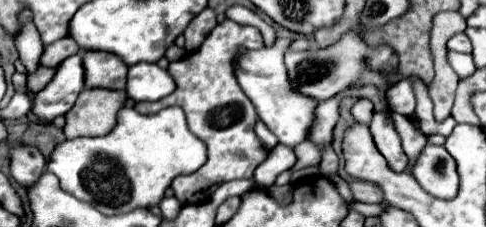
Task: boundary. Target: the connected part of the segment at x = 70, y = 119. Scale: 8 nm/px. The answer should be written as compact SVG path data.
M83 89L75 105L65 115L65 139L81 135L107 135L115 125L115 115L123 107L125 91Z

